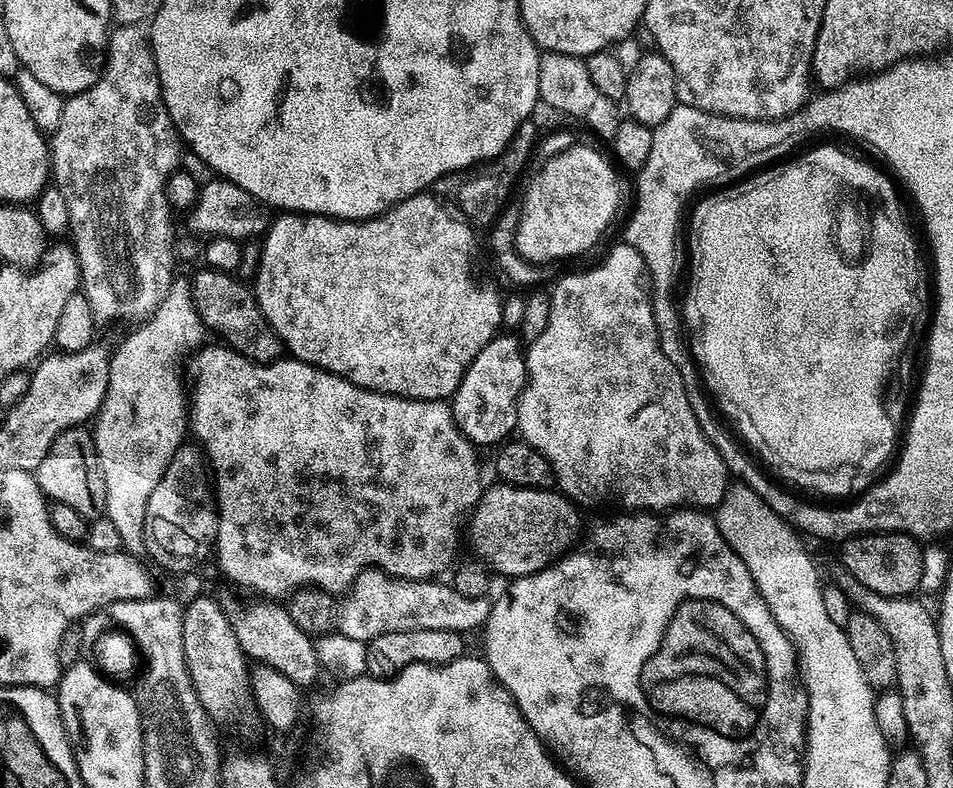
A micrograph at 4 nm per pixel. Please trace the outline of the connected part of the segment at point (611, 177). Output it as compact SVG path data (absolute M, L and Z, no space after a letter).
M576 142L535 171L536 178L529 182L524 200L519 203L516 248L521 256L535 264L548 266L551 260L568 260L590 251L603 238L620 208L617 169L605 156Z

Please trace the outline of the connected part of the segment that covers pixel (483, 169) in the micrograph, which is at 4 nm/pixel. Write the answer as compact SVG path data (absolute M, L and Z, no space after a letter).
M531 119L522 121L508 147L495 160L479 165L471 174L460 174L455 178L452 176L438 178L434 185L435 195L447 201L473 229L491 229L501 212L508 207L510 203L508 195L511 194L512 187L519 182L524 167L525 170L529 167L537 143L538 131L534 122Z

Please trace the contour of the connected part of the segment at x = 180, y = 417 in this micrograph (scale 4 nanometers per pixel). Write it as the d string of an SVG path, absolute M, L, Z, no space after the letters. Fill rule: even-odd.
M173 279L166 298L162 298L151 316L133 328L136 329L117 346L116 352L114 348L111 353L108 389L100 411L94 417L94 439L96 457L106 482L106 516L118 530L123 551L140 554L144 552L146 502L150 502L150 494L154 494L154 482L162 482L166 470L177 459L180 438L186 430L186 390L180 386L175 360L182 359L188 351L191 353L206 336L192 301L189 281ZM118 422L128 422L124 428L126 432L116 430ZM140 468L146 474L150 470L152 482L142 490L132 492L132 476L140 476Z

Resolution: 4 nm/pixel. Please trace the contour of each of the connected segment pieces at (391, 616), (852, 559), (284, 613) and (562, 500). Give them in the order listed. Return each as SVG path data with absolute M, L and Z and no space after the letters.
M379 569L364 571L352 587L356 598L341 607L339 631L368 643L383 634L411 630L450 630L461 634L481 629L489 618L489 597L468 598L442 580L398 580Z
M870 532L858 536L849 536L843 541L844 549L840 556L844 559L843 571L853 576L862 586L866 586L871 592L877 592L883 596L911 597L912 592L920 584L924 576L924 552L920 549L921 541L907 532Z
M258 603L260 604L249 612L244 612L231 621L245 657L252 662L256 660L257 665L265 664L278 670L278 674L286 674L290 682L294 682L302 690L308 690L308 687L322 676L316 653L316 640L302 630L298 630L294 618L290 618L287 607L281 603Z
M507 482L497 485L481 495L470 516L475 555L493 573L501 572L507 578L529 576L556 563L575 545L581 509L569 497L556 490L518 488Z

